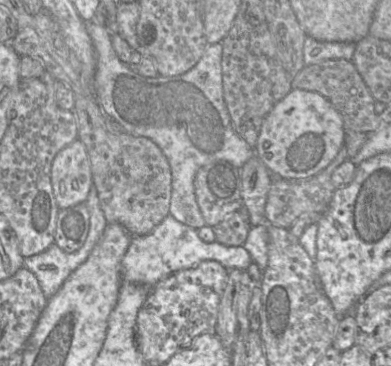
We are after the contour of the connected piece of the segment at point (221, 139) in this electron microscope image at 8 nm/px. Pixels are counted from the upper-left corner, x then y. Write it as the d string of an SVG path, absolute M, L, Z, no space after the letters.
M94 20L86 21L86 29L96 52L96 97L106 117L119 122L125 131L134 136L152 140L167 158L172 175L169 214L177 221L196 230L205 226L205 220L199 209L194 179L197 171L214 161L227 161L237 168L252 158L255 151L234 130L224 101L222 84L222 43L208 44L197 64L186 73L178 76L155 78L144 77L133 72L118 58L112 44L114 32Z

